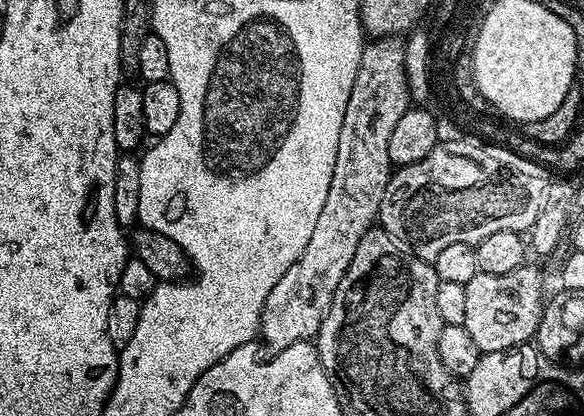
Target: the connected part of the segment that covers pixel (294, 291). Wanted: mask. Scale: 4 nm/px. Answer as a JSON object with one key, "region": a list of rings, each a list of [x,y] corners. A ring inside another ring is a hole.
{"region":[[[373,38],[366,43],[361,55],[361,65],[355,74],[355,86],[351,86],[351,98],[347,98],[347,114],[343,114],[343,127],[339,129],[339,150],[335,150],[335,170],[331,170],[331,186],[327,190],[327,202],[323,202],[323,210],[315,222],[315,231],[303,246],[303,254],[275,282],[275,290],[267,294],[267,302],[261,311],[260,339],[265,339],[270,353],[287,350],[295,342],[312,341],[321,329],[323,318],[331,306],[331,298],[335,298],[335,290],[339,282],[343,282],[343,274],[347,274],[347,266],[351,266],[351,258],[355,258],[355,249],[366,231],[374,227],[378,219],[383,190],[387,190],[387,182],[391,175],[389,163],[389,147],[391,146],[391,130],[399,123],[399,118],[411,107],[409,99],[409,83],[405,73],[405,49],[397,38]]]}

